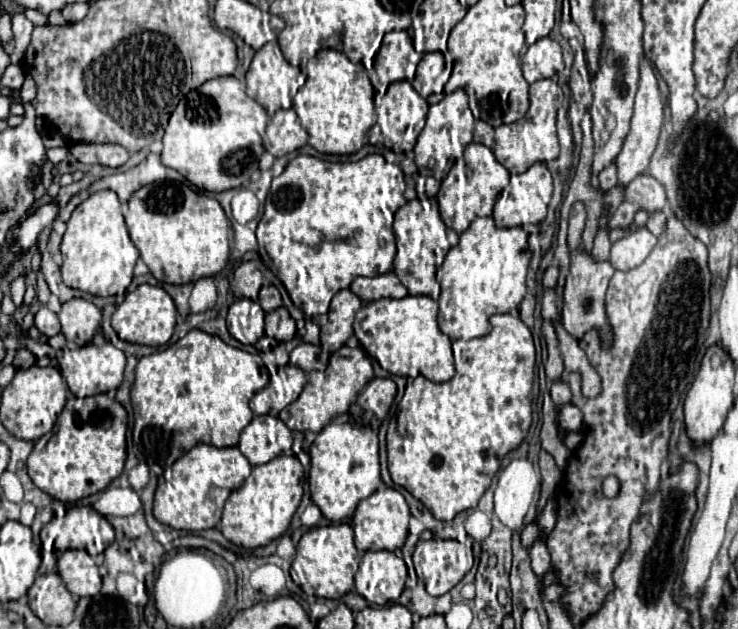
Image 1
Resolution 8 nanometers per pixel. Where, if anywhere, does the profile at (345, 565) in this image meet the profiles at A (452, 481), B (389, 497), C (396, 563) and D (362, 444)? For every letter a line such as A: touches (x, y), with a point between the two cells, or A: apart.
A: apart
B: touches (354, 540)
C: touches (356, 571)
D: touches (336, 522)

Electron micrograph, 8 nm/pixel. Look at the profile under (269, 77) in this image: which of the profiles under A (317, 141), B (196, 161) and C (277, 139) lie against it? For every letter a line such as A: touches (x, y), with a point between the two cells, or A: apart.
A: touches (299, 88)
B: touches (255, 100)
C: touches (280, 110)

